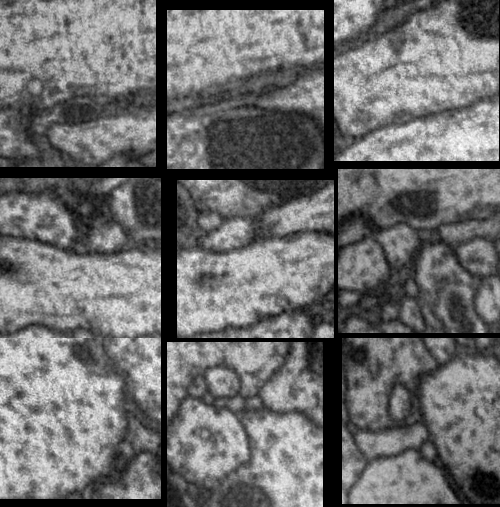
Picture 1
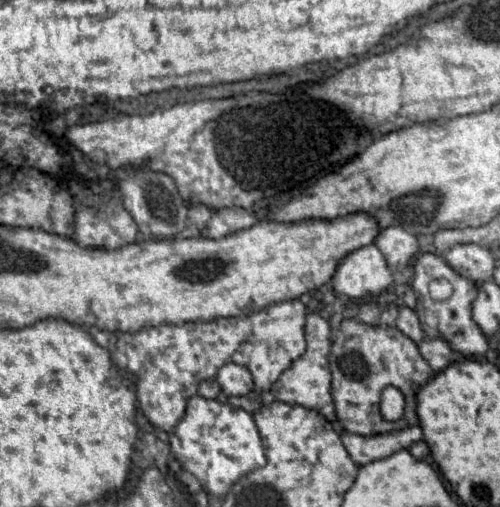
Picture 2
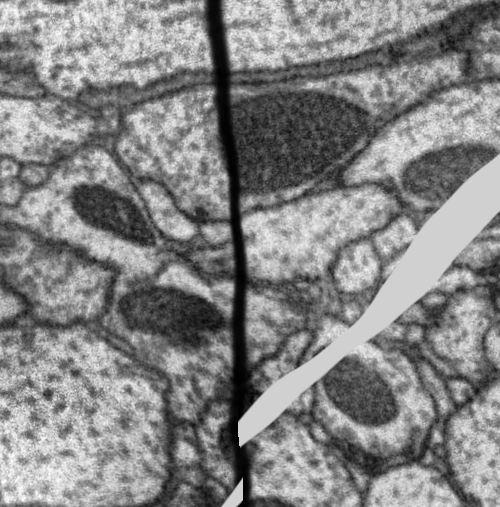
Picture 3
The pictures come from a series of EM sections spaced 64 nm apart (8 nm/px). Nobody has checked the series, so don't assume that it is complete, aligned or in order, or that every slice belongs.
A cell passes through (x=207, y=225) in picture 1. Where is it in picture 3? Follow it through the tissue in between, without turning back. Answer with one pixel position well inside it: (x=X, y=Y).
(x=219, y=233)

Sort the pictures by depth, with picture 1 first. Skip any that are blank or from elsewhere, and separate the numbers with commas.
1, 2, 3

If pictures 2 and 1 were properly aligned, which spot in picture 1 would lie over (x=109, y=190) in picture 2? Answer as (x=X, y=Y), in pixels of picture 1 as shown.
(x=102, y=198)

